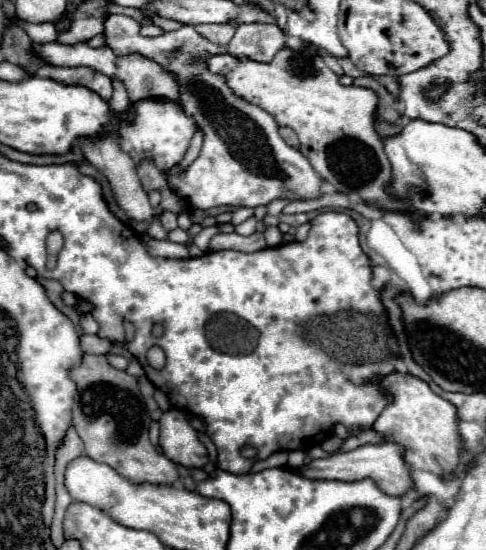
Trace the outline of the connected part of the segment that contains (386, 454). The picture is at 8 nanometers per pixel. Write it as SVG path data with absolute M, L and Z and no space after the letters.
M386 441L380 445L362 445L348 453L334 453L328 459L310 461L306 467L298 469L298 473L308 479L338 479L338 481L372 479L384 493L388 493L392 497L402 497L414 489L414 479L410 475L410 469L408 469L402 453L406 453L402 449L402 445L392 443L392 441Z

